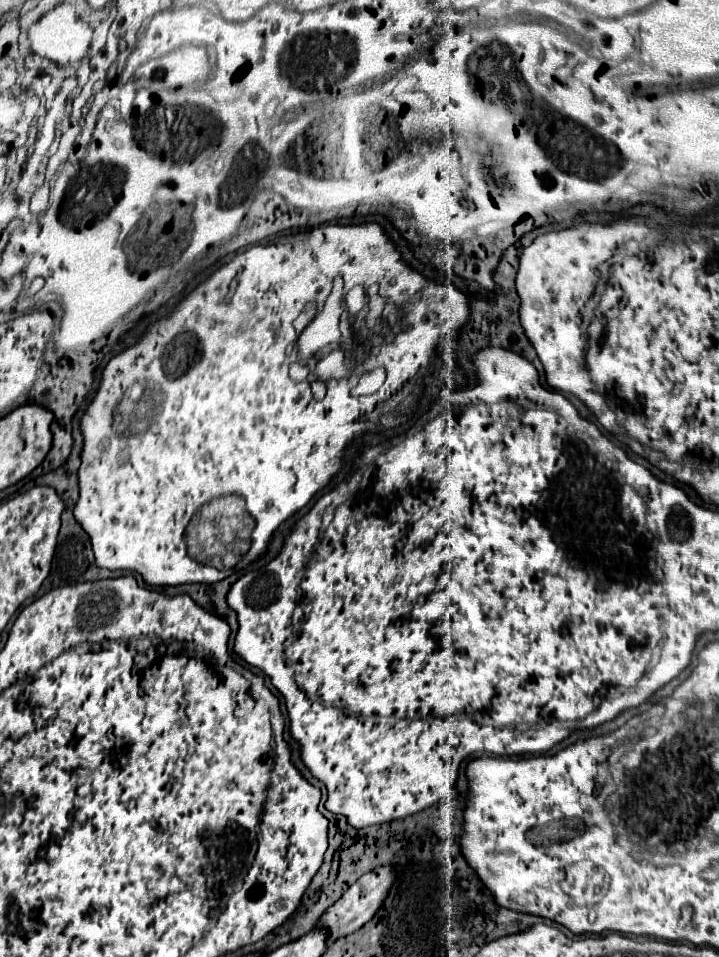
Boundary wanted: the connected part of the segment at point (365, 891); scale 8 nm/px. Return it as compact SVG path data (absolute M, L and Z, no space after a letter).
M382 866L382 868L376 868L368 874L364 874L362 878L358 878L342 896L338 902L334 902L320 918L318 918L318 924L316 928L324 928L328 930L328 936L332 940L338 940L338 938L344 938L356 930L360 930L374 914L376 910L380 908L380 904L384 902L390 886L392 886L392 880L394 880L394 872L392 868L388 866Z

